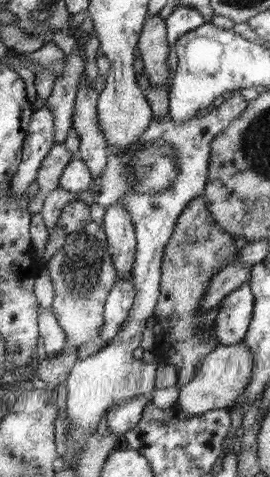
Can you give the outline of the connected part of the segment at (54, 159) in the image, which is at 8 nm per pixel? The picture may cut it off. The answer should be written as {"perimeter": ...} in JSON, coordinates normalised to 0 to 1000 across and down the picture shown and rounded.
{"perimeter":[[[207,298],[178,325],[152,338],[148,354],[137,363],[133,384],[144,400],[178,409],[222,390],[222,375],[241,350],[281,329],[285,323],[244,312],[237,302]]]}

